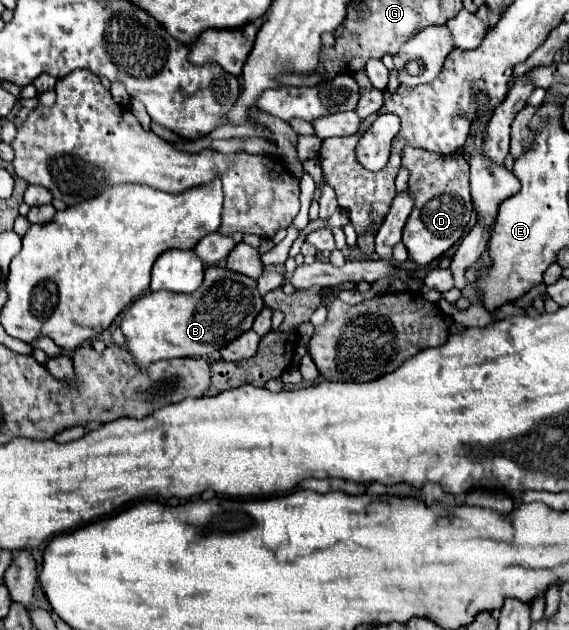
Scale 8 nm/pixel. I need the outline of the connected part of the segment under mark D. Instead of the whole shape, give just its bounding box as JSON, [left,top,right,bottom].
[402,146,472,266]

